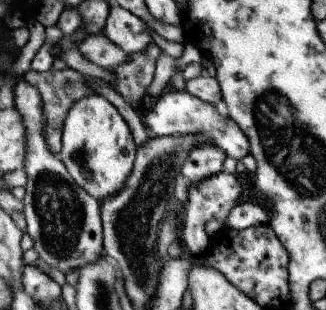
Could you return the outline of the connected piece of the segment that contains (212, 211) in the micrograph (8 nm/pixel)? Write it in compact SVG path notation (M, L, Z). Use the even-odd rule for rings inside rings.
M220 172L218 175L210 176L209 179L202 180L202 183L190 184L188 188L189 200L185 205L186 220L181 238L184 239L184 243L196 257L203 256L210 246L211 240L207 236L207 230L205 230L207 222L209 220L225 222L231 211L237 206L239 194L239 180L237 180L237 176L229 172Z

